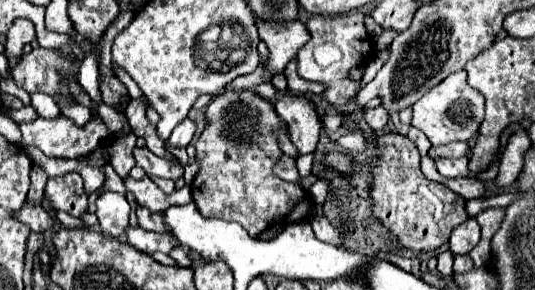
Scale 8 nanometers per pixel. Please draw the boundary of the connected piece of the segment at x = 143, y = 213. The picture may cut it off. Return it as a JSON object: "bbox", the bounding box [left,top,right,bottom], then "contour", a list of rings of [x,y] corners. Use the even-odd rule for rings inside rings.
{"bbox":[136,206,166,232],"contour":[[[138,206],[136,216],[138,216],[138,224],[140,224],[140,228],[144,228],[144,230],[152,230],[152,232],[166,232],[164,220],[162,220],[158,214],[152,214],[148,208]]]}

